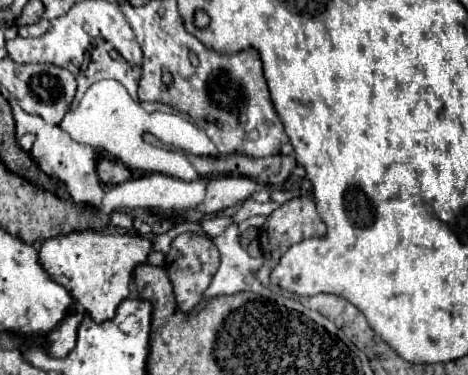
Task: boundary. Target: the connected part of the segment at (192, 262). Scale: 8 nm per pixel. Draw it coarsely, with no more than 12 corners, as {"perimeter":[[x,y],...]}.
{"perimeter":[[180,234],[166,254],[178,308],[190,312],[218,270],[214,242]]}

